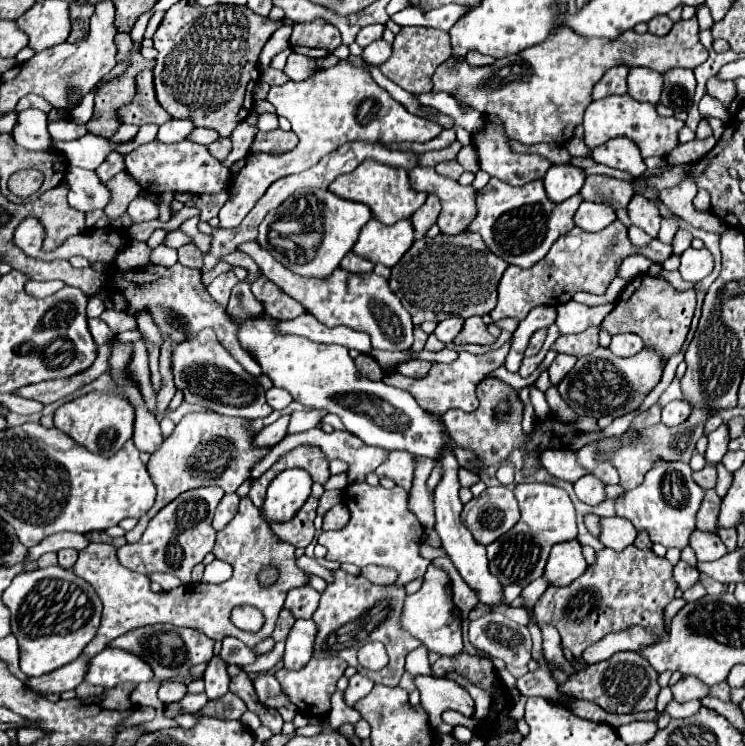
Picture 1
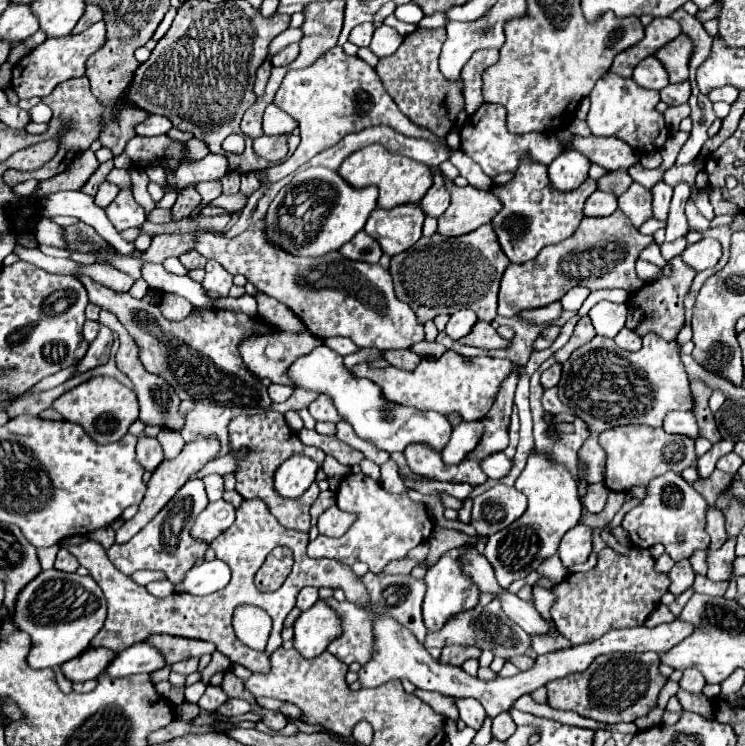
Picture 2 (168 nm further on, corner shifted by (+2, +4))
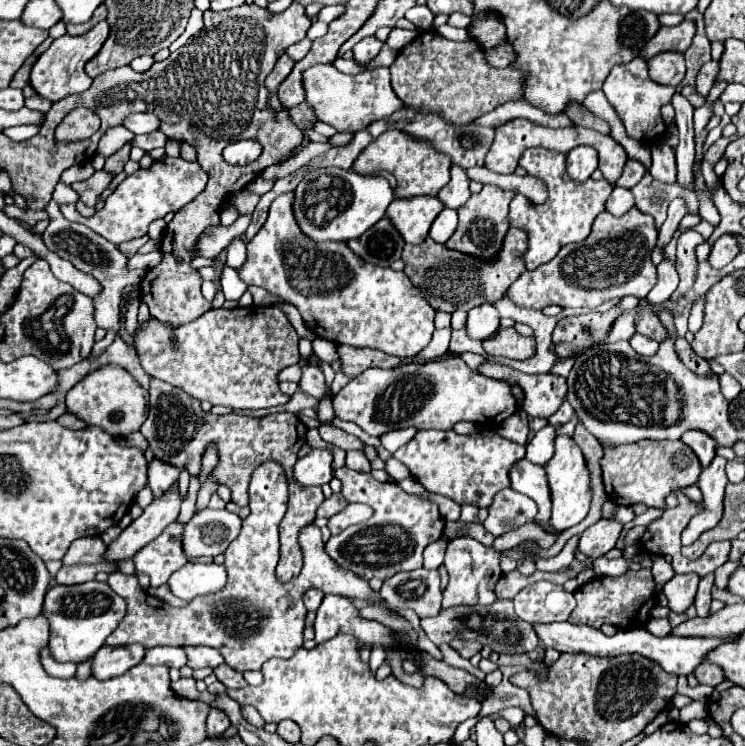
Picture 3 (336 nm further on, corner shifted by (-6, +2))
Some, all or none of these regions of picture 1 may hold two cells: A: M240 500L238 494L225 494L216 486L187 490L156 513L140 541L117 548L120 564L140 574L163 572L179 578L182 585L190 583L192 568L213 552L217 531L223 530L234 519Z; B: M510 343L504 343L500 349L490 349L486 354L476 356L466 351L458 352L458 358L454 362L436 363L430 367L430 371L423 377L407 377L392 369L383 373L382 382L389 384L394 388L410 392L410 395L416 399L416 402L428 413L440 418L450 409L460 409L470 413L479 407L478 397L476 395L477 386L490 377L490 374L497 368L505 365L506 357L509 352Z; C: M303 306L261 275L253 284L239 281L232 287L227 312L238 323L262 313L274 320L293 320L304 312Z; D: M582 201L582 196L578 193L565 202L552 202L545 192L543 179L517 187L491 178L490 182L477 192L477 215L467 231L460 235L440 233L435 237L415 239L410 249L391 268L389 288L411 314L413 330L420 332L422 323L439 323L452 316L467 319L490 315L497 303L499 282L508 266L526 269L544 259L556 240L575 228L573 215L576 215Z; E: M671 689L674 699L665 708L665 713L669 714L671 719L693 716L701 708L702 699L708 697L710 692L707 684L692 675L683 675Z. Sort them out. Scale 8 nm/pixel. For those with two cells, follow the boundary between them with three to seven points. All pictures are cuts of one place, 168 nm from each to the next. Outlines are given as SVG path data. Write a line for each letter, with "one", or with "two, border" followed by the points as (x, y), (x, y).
A: two, border (224, 493), (217, 503), (211, 518), (211, 525), (217, 530)
B: one
C: two, border (251, 284), (251, 293), (262, 305), (263, 312)
D: two, border (467, 231), (476, 232), (485, 245), (508, 265)
E: two, border (673, 699), (678, 701), (696, 699), (700, 701)

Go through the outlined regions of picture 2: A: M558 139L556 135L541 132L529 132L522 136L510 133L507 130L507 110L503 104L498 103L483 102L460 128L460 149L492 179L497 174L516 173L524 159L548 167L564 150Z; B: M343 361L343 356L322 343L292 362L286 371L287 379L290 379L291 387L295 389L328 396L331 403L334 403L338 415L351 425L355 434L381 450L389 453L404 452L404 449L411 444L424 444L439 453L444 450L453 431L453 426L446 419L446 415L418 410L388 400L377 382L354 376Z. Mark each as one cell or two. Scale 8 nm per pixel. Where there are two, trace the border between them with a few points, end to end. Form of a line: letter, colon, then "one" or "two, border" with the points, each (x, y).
A: one
B: one

